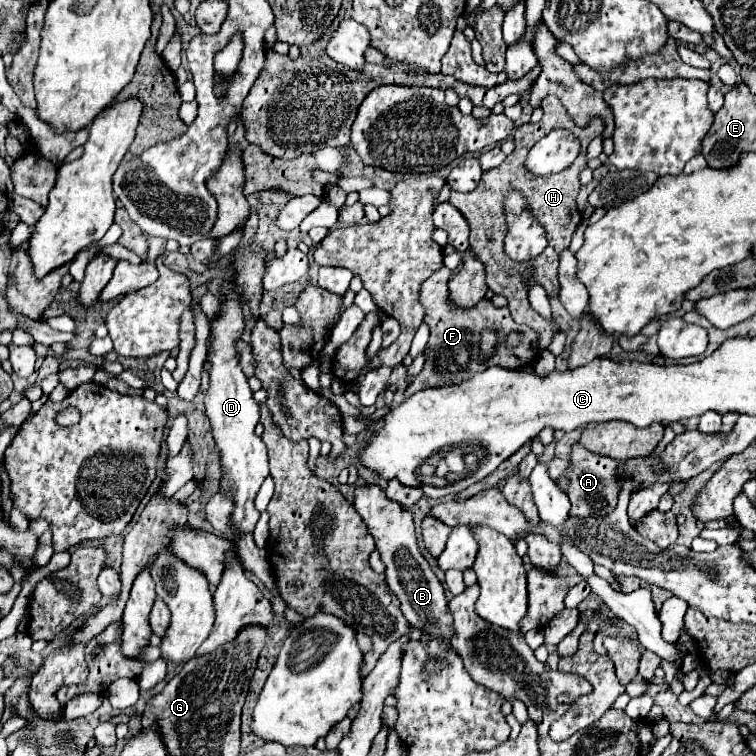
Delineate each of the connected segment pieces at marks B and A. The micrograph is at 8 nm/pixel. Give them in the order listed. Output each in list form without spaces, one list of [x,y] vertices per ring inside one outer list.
[[[355,485],[353,505],[361,513],[363,521],[369,527],[369,533],[375,539],[377,551],[381,553],[383,563],[387,565],[385,577],[389,589],[401,601],[401,611],[411,627],[417,627],[423,635],[435,641],[443,641],[443,645],[451,645],[453,639],[453,615],[449,615],[449,601],[445,597],[441,581],[431,571],[429,561],[423,557],[415,537],[415,521],[413,513],[395,501],[389,501],[385,491],[379,485]]]
[[[575,443],[569,459],[569,469],[557,481],[557,485],[571,499],[571,515],[587,517],[587,515],[611,513],[617,507],[617,489],[621,485],[621,481],[617,481],[617,469],[621,469],[619,461],[587,453],[585,449],[581,449],[579,443]]]

